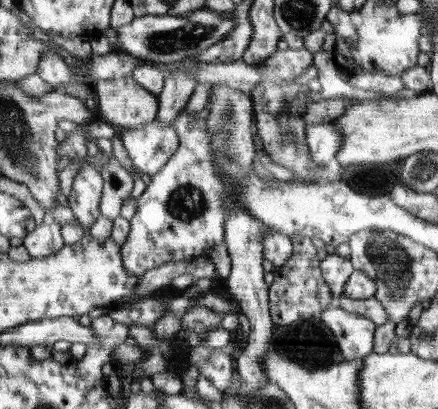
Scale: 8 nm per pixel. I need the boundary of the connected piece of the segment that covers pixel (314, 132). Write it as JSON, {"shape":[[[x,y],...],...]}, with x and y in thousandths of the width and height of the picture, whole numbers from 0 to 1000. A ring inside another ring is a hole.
{"shape":[[[710,303],[701,328],[701,357],[705,357],[705,377],[710,391],[728,403],[744,401],[751,391],[769,379],[769,369],[781,364],[783,328],[763,306],[747,303]]]}

